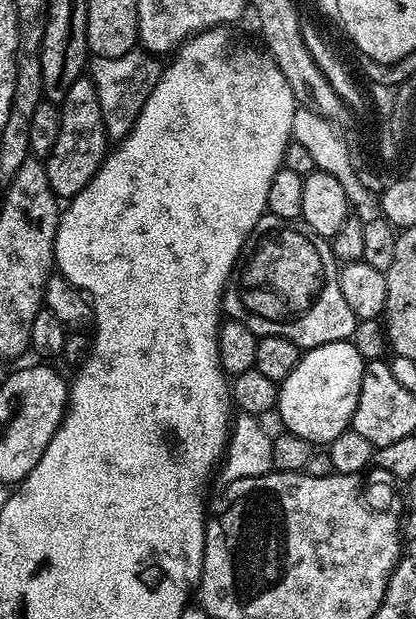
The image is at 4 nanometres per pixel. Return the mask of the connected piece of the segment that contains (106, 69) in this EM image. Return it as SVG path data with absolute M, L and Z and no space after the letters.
M136 48L118 58L103 58L93 56L87 64L87 78L95 86L98 95L100 114L106 137L113 142L123 140L133 129L137 116L141 113L143 102L161 76L162 61L156 55L143 48Z

